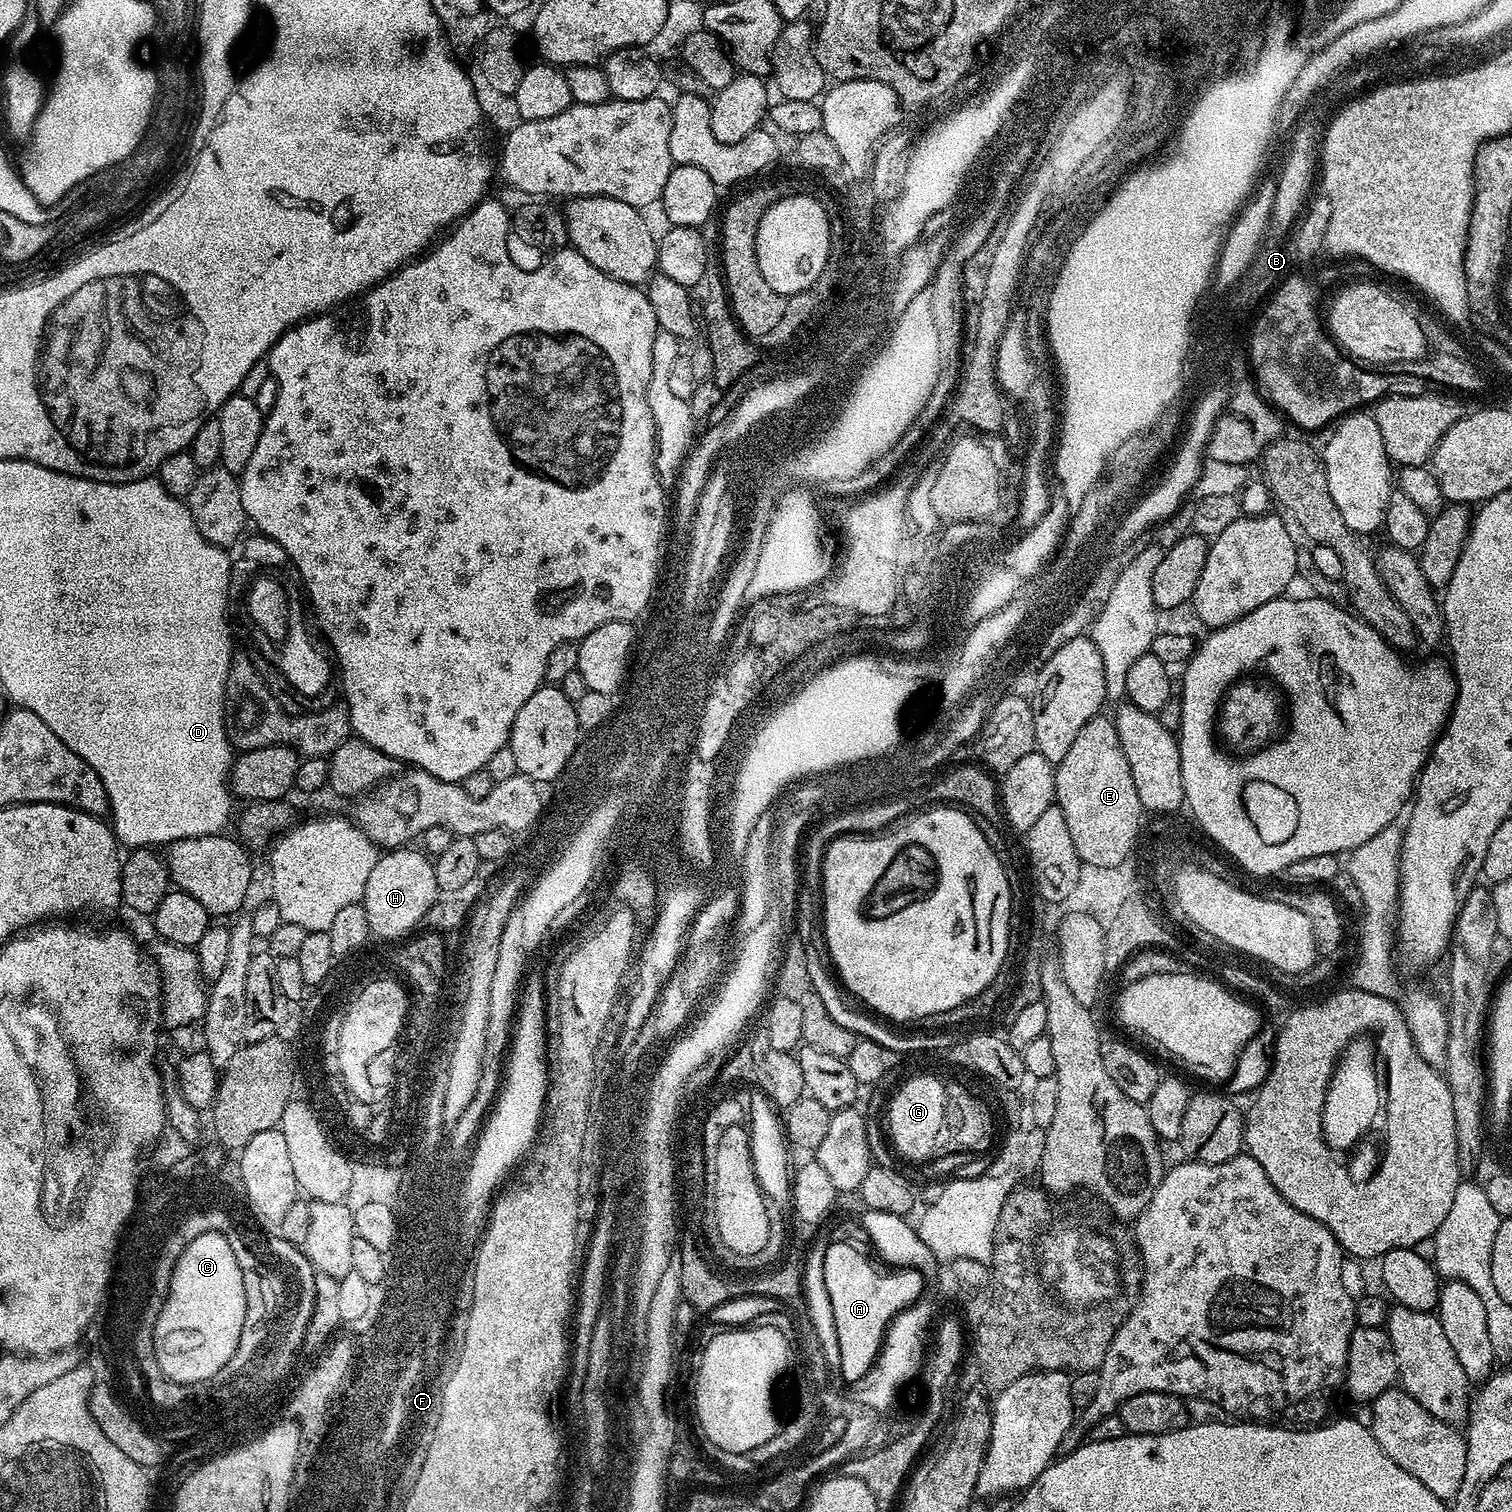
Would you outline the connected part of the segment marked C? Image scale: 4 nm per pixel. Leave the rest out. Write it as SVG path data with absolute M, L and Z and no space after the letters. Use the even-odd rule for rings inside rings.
M214 1232L198 1234L177 1259L170 1278L169 1292L163 1299L161 1312L153 1326L153 1350L156 1362L166 1379L181 1386L200 1384L203 1380L211 1381L227 1366L229 1357L236 1352L238 1337L237 1329L227 1328L228 1315L232 1315L233 1322L239 1326L245 1323L243 1272L239 1269L226 1237ZM204 1292L232 1292L232 1297L229 1300L224 1296L208 1297L204 1296Z

